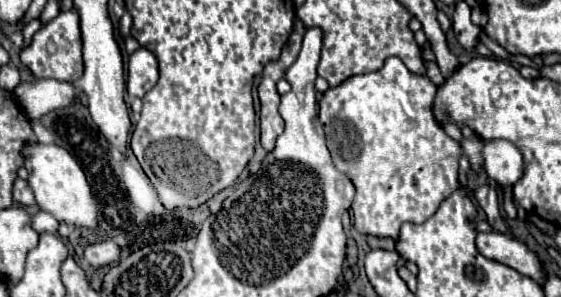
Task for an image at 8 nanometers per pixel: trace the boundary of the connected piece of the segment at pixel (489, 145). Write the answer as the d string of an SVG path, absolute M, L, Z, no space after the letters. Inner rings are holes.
M488 140L482 148L486 174L502 186L514 186L522 176L522 154L508 140Z

